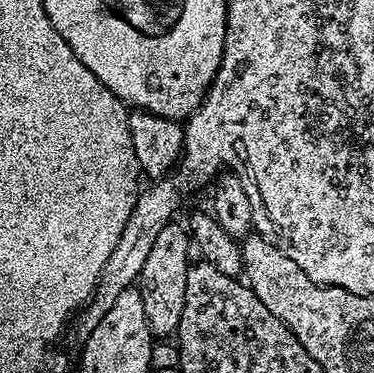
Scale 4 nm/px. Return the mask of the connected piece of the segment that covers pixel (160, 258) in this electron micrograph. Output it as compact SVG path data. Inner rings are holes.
M171 220L167 226L160 228L156 241L148 252L148 260L144 260L144 268L140 268L136 288L140 292L140 300L144 300L144 316L148 328L155 339L161 340L177 335L180 316L184 312L184 296L186 295L186 277L190 272L192 259L188 254L190 235L187 227Z

